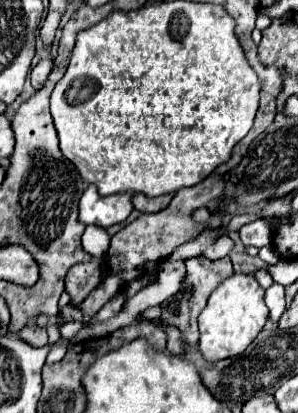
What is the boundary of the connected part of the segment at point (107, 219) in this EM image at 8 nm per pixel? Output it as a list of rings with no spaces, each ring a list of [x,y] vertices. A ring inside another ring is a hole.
[[[89,185],[79,201],[79,221],[85,225],[97,225],[103,229],[115,223],[123,223],[131,211],[133,211],[131,193],[101,197],[95,185]]]

